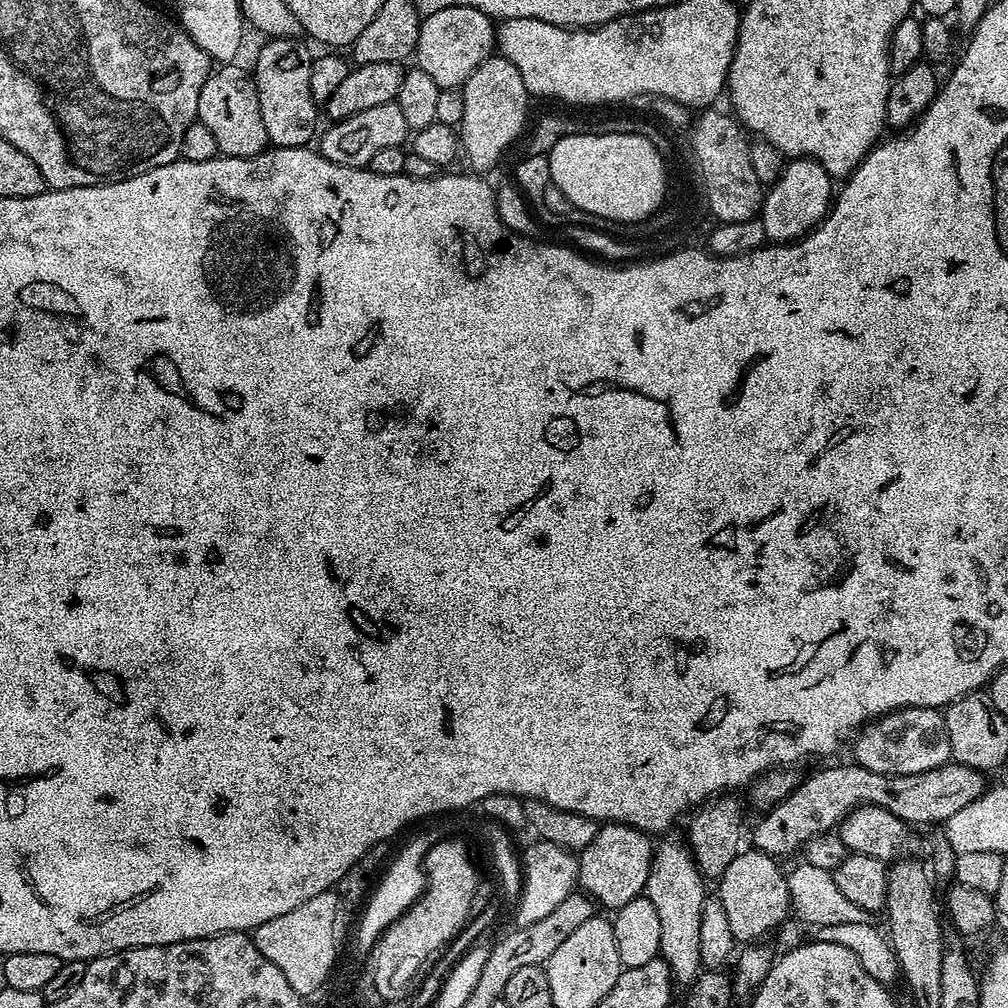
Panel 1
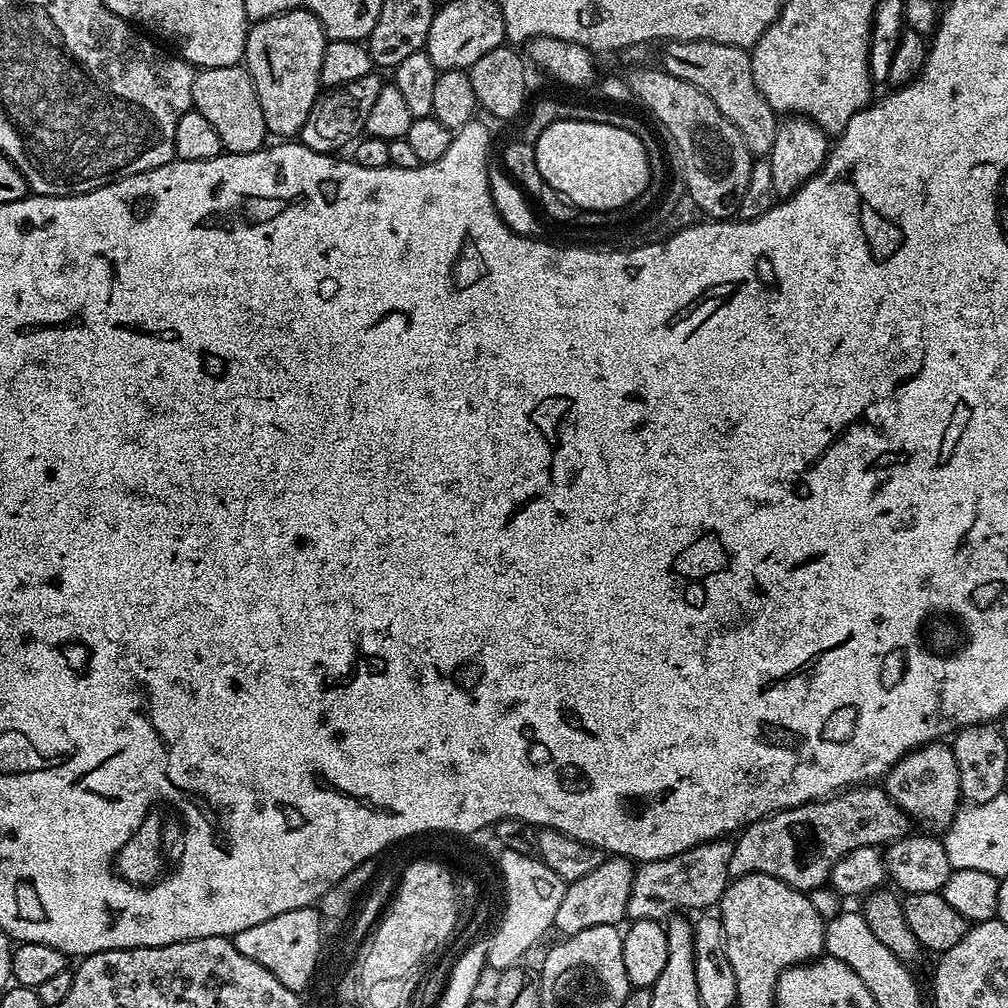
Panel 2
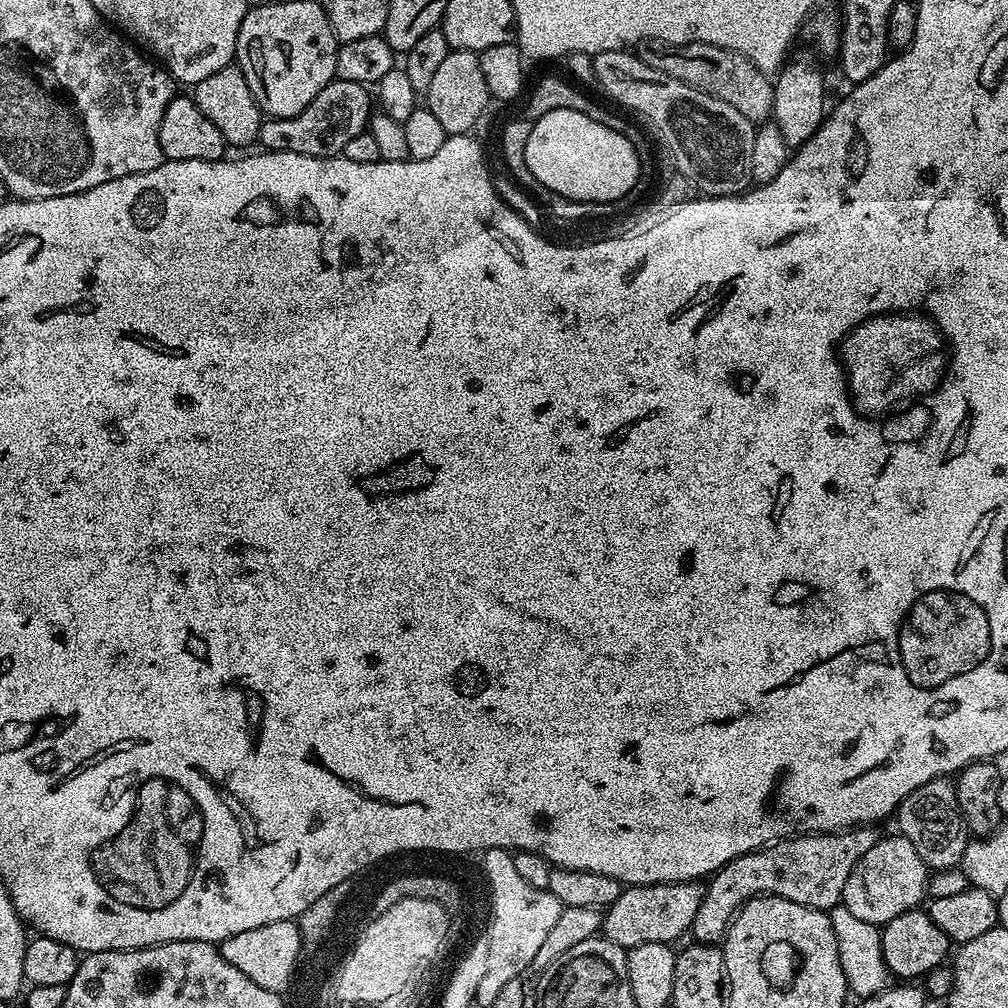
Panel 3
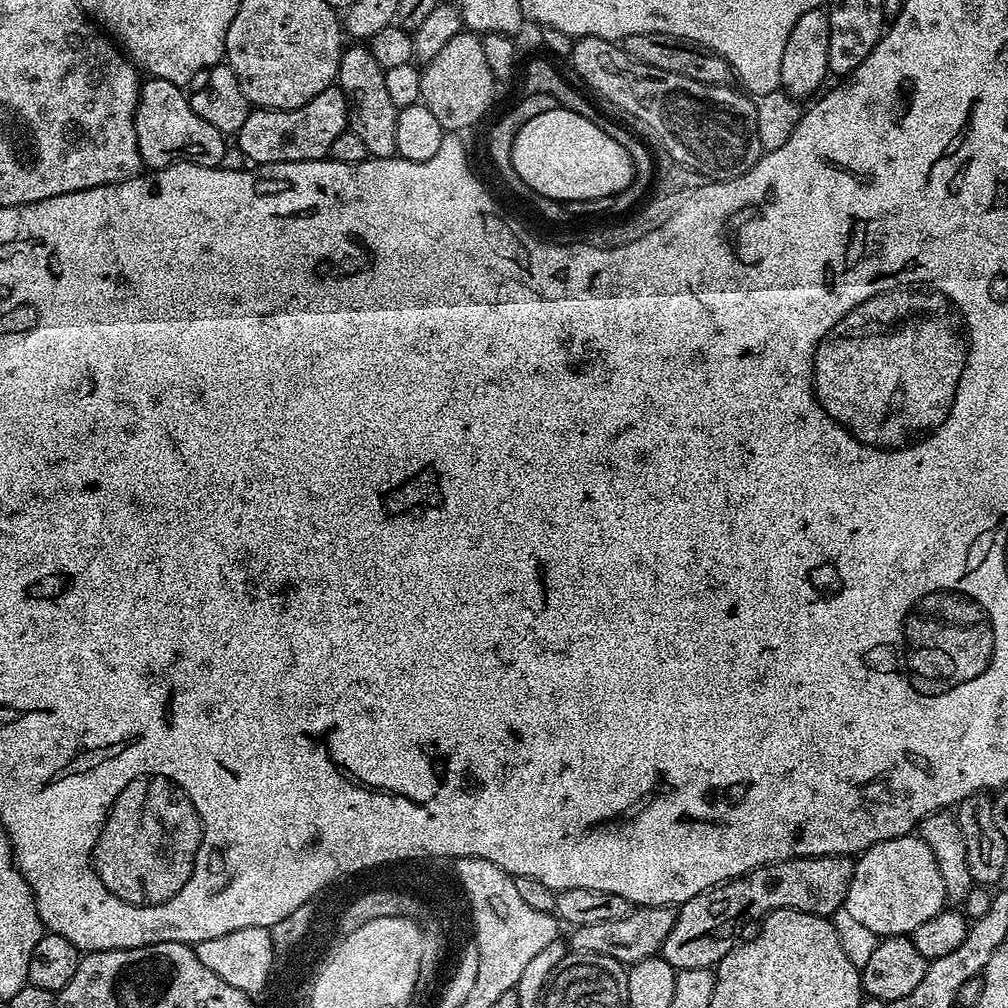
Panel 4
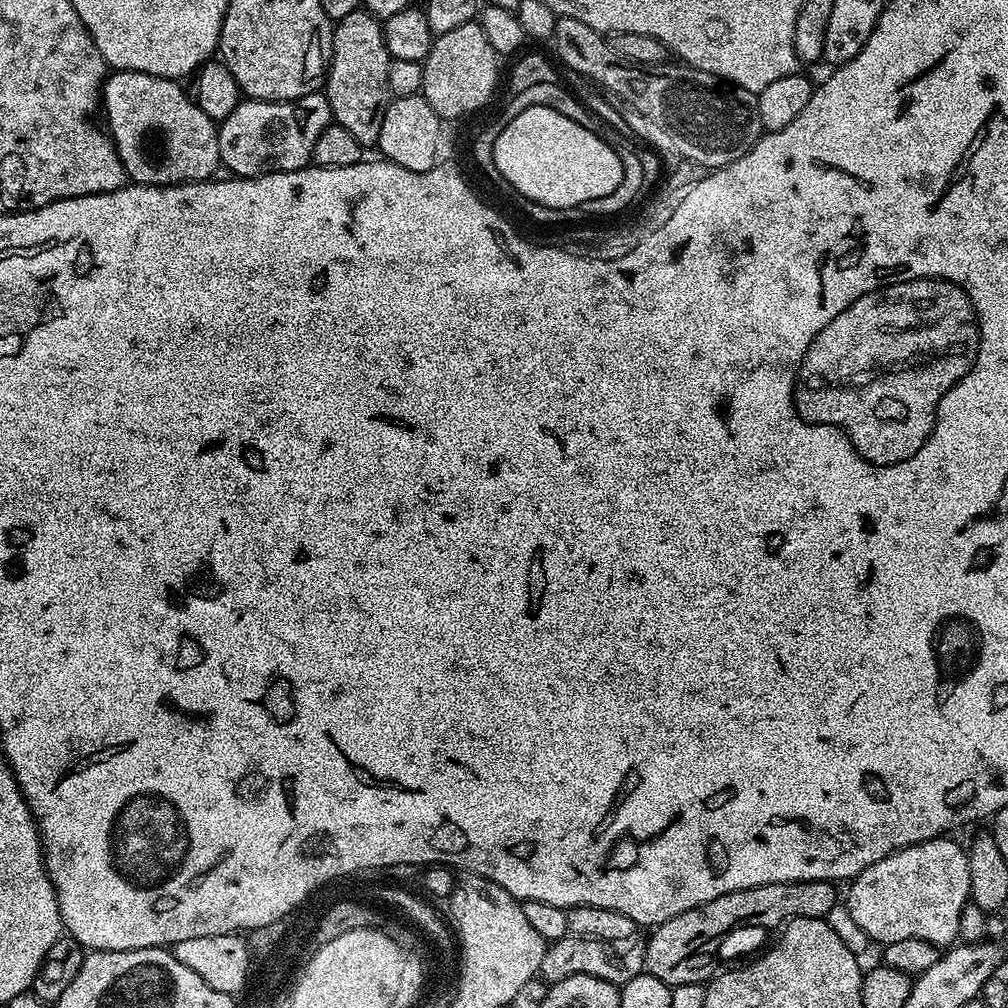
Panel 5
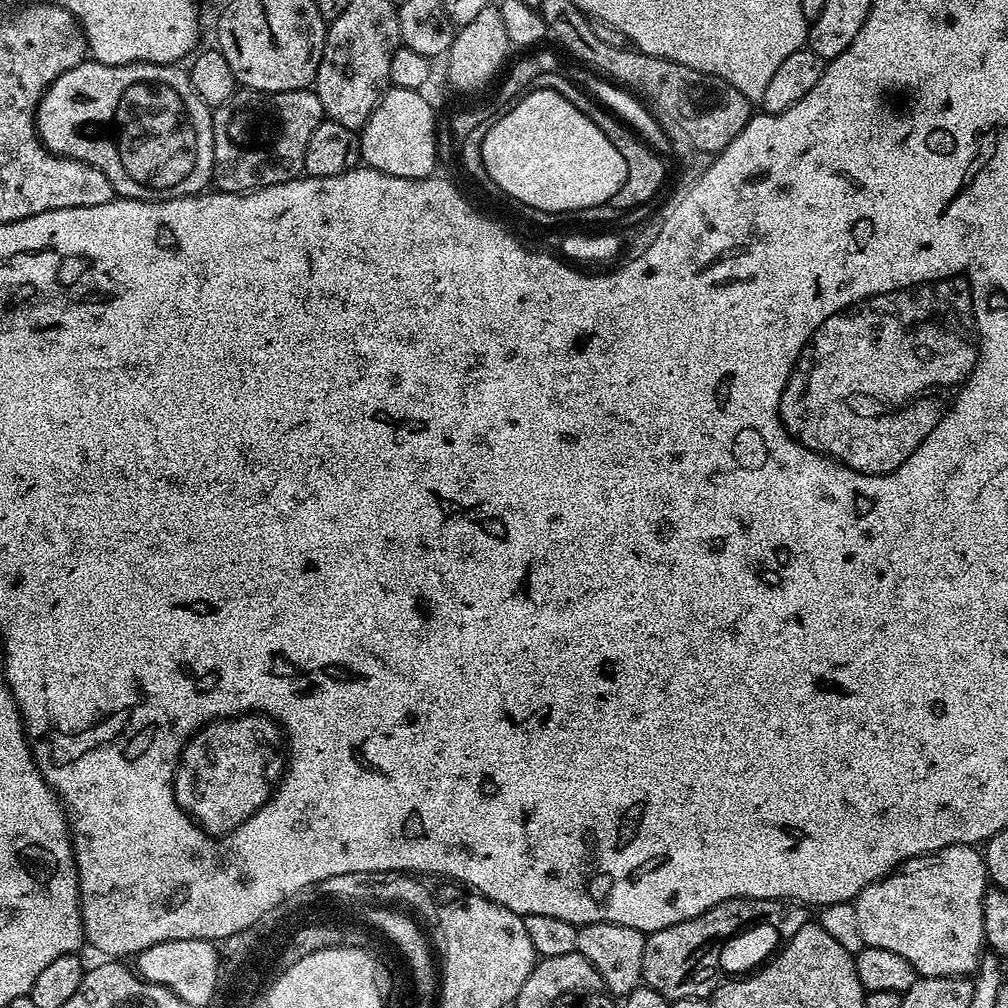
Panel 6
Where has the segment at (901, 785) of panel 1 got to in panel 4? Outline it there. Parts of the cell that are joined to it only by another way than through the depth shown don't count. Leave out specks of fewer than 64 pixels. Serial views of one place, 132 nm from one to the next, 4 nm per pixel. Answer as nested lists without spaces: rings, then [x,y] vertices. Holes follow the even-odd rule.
[[[797,856],[795,860],[780,860],[777,864],[763,864],[760,868],[751,868],[745,876],[718,884],[679,905],[673,929],[670,930],[662,949],[663,958],[677,970],[715,969],[721,958],[734,947],[733,941],[737,939],[735,936],[743,930],[744,924],[750,923],[751,920],[763,921],[775,908],[789,908],[831,918],[839,908],[844,907],[844,899],[850,890],[853,867],[854,860],[850,856]]]

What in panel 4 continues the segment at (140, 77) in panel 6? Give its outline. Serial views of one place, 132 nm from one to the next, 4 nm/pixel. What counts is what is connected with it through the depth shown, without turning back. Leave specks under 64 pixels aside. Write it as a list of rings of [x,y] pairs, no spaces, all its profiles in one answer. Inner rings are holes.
[[[148,78],[140,85],[140,101],[136,107],[136,133],[138,134],[138,150],[141,161],[149,169],[168,168],[172,164],[197,164],[215,168],[223,165],[225,133],[214,130],[210,122],[198,118],[190,106],[185,89],[179,84],[171,84],[165,80]]]

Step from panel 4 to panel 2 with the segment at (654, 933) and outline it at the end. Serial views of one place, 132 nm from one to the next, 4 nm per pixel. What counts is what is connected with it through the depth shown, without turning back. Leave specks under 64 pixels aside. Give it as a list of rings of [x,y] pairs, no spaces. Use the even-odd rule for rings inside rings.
[[[725,838],[699,844],[671,858],[640,864],[631,886],[627,919],[664,922],[678,911],[696,912],[715,907],[732,878],[729,874],[732,854],[733,843]]]

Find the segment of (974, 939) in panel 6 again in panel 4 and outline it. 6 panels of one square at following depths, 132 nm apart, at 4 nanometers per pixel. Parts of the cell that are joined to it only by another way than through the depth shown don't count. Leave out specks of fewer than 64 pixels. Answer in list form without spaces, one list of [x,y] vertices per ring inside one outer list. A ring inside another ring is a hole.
[[[909,834],[878,842],[860,853],[855,861],[844,909],[860,925],[874,930],[878,938],[908,936],[922,926],[922,922],[930,922],[930,918],[945,908],[942,873],[930,846],[926,846],[919,835]]]

